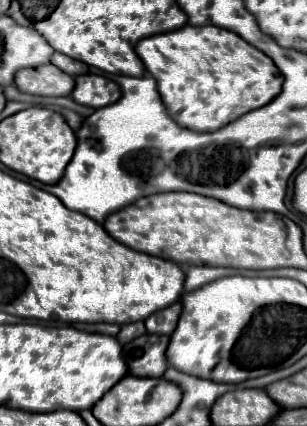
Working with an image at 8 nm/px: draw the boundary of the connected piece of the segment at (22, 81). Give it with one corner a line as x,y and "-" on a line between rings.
48,63
44,67
24,69
16,73
16,85
24,93
44,95
44,97
66,97
74,89
74,77
60,71
56,65

